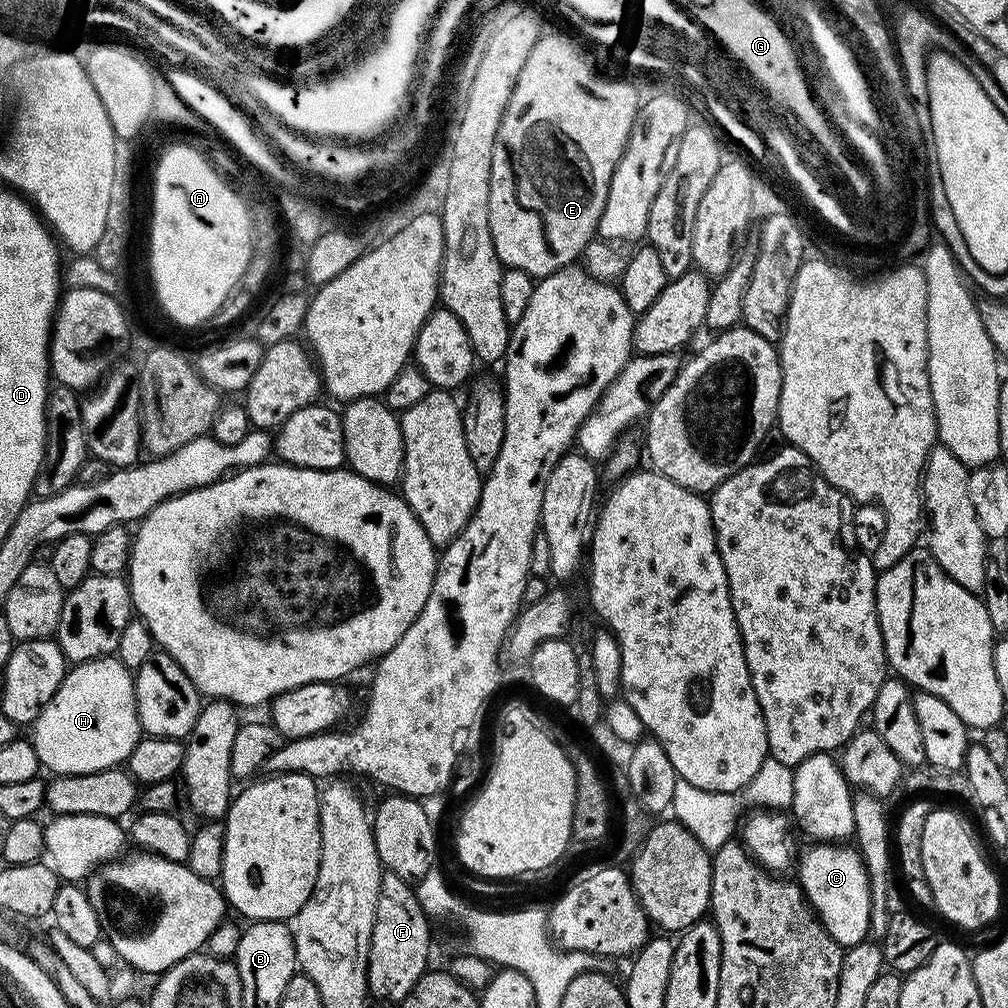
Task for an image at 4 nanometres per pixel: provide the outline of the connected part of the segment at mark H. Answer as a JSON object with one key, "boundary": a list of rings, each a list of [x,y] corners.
{"boundary":[[[115,655],[103,656],[101,660],[87,660],[84,664],[69,667],[62,686],[58,686],[58,694],[50,698],[31,732],[30,739],[36,746],[40,763],[47,771],[49,768],[52,774],[73,776],[123,765],[134,746],[142,739],[136,713],[136,681],[133,669],[126,667]]]}

